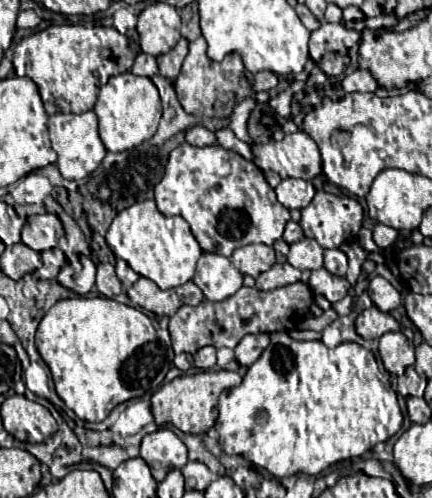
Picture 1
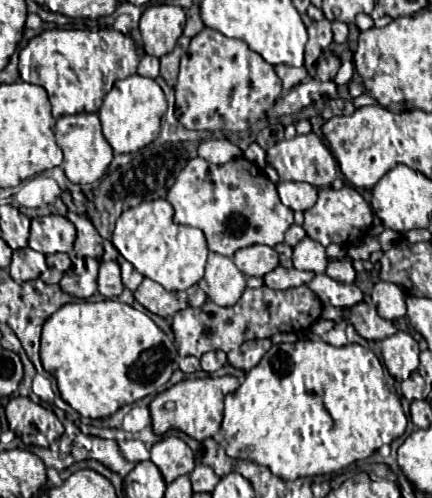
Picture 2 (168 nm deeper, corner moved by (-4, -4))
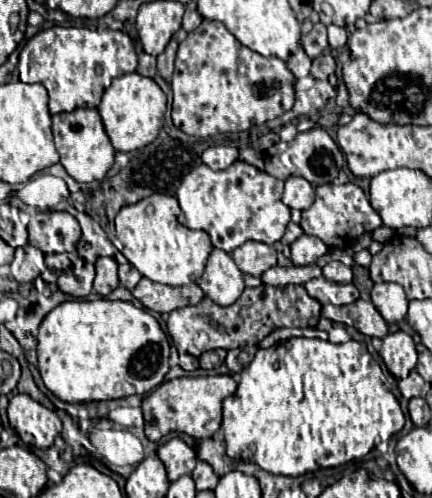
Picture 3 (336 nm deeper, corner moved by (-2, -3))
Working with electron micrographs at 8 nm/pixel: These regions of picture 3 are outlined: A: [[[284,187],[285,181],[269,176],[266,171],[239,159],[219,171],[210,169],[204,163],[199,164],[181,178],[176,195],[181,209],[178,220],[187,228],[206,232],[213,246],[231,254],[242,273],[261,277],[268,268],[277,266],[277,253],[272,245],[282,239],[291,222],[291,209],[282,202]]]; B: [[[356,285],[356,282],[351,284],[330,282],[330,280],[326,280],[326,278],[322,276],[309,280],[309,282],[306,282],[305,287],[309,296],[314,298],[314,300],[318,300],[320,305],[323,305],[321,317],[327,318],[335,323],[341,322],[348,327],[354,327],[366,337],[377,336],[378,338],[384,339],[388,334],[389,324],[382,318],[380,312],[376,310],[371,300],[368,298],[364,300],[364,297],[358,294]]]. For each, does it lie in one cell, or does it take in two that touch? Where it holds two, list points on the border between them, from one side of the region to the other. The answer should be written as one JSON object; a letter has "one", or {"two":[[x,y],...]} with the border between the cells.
{"A":{"two":[[271,245],[262,241],[249,240],[238,245],[230,253]]},"B":{"two":[[361,297],[351,303],[328,303],[323,305]]}}

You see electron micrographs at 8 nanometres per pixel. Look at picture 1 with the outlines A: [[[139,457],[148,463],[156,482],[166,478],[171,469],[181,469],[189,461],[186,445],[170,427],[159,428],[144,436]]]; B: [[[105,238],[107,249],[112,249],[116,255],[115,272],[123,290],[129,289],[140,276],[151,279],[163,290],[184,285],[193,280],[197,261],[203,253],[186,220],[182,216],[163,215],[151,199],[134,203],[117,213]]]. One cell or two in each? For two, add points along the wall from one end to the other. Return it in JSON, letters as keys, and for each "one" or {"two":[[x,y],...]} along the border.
{"A":"one","B":{"two":[[116,260],[123,259],[141,275]]}}

